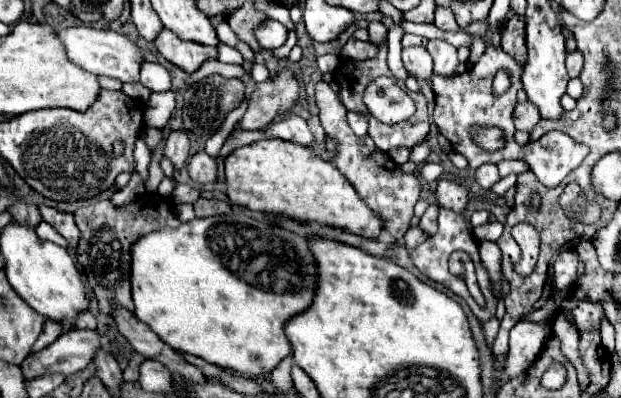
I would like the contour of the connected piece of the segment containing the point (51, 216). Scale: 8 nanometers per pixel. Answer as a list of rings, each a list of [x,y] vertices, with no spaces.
[[[40,206],[40,212],[42,212],[44,222],[48,222],[58,234],[62,234],[68,240],[70,248],[76,250],[78,238],[80,238],[80,230],[78,230],[78,226],[74,222],[74,216],[66,214],[66,212],[58,212],[58,210],[48,208],[48,206]]]

